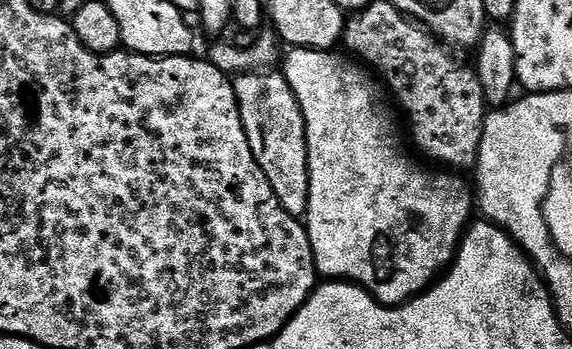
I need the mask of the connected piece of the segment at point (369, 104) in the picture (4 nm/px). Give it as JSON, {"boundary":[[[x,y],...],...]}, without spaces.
{"boundary":[[[293,48],[283,58],[283,66],[285,62],[283,73],[287,84],[291,88],[291,92],[297,98],[299,108],[303,112],[305,135],[307,136],[309,203],[307,204],[307,212],[303,219],[303,225],[309,232],[313,259],[317,265],[318,275],[322,279],[352,282],[355,286],[362,286],[381,305],[399,306],[402,302],[407,302],[411,298],[416,298],[418,294],[425,293],[437,281],[439,275],[449,269],[453,259],[457,257],[457,247],[460,246],[461,239],[470,225],[471,219],[474,217],[472,214],[473,210],[475,214],[475,198],[471,193],[470,187],[469,190],[465,187],[465,182],[461,179],[464,177],[458,176],[453,172],[432,174],[431,171],[424,170],[419,163],[412,162],[400,150],[401,134],[397,131],[396,124],[393,123],[393,114],[389,111],[388,104],[385,103],[386,95],[383,93],[382,87],[378,85],[374,75],[360,61],[354,60],[344,53],[341,53],[342,55],[337,53],[328,50],[299,50]]]}

